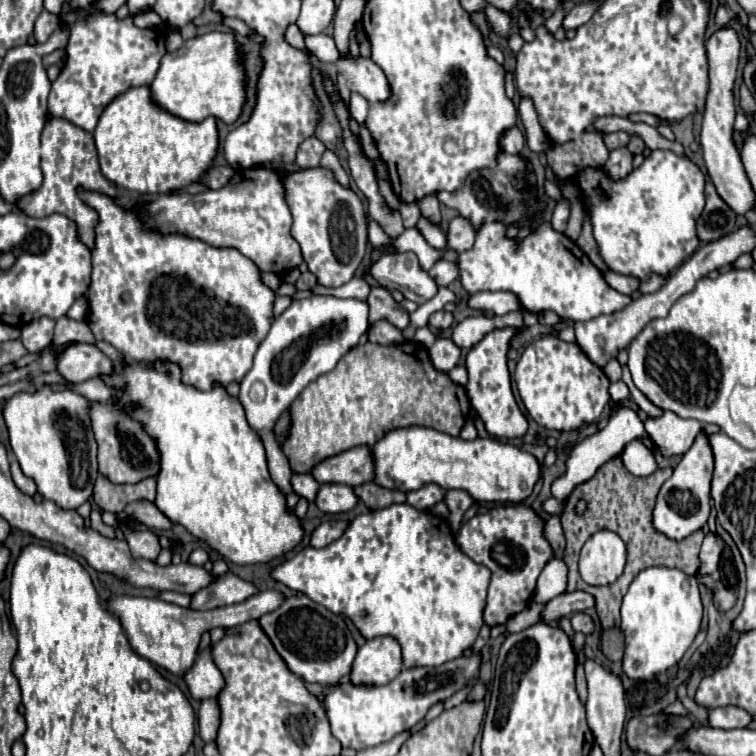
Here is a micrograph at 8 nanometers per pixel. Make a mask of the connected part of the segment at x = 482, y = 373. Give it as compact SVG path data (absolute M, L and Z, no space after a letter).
M495 328L485 338L475 344L467 354L467 372L469 372L469 384L467 394L471 400L473 410L477 410L479 418L483 420L487 432L497 438L517 438L527 432L527 418L521 414L513 394L511 394L511 378L507 368L507 352L511 348L513 338L527 328Z

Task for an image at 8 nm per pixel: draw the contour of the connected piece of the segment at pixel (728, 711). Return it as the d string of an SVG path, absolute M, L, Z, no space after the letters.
M723 706L709 710L709 724L713 728L745 728L749 722L753 722L753 716L735 706Z

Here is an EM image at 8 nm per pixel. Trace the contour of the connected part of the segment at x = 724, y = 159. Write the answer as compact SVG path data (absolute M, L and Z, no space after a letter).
M723 28L715 32L707 42L707 58L709 58L709 94L707 104L703 112L703 128L701 128L701 148L703 148L703 160L709 172L711 182L715 184L719 196L737 212L745 214L755 204L755 194L751 188L751 182L743 170L739 150L733 144L733 120L735 120L735 104L733 104L733 82L737 76L739 66L739 38L735 30Z

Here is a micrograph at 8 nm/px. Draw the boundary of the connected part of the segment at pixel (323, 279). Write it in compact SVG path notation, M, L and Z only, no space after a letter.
M307 168L283 178L287 190L287 204L293 214L291 234L299 242L303 260L309 272L317 276L317 284L325 288L339 288L347 284L367 252L367 222L363 202L353 190L343 188L331 170Z

